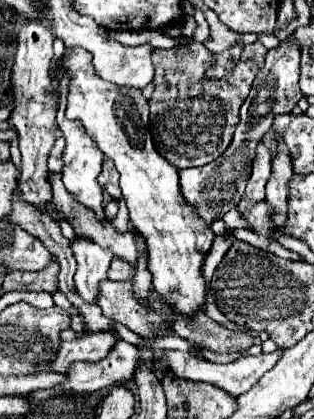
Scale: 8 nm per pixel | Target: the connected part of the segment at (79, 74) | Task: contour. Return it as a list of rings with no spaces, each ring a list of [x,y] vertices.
[[[65,48],[65,54],[57,60],[57,66],[51,76],[51,98],[59,102],[59,84],[61,80],[69,80],[69,92],[67,92],[67,118],[83,122],[85,130],[93,136],[97,148],[113,160],[117,172],[121,174],[121,190],[129,208],[131,216],[131,226],[137,228],[145,238],[147,238],[147,248],[149,248],[149,270],[153,274],[153,288],[155,292],[165,300],[165,304],[173,306],[179,310],[183,316],[193,316],[197,308],[203,306],[205,300],[205,280],[201,276],[201,264],[203,256],[207,254],[207,248],[211,248],[211,240],[215,238],[211,226],[197,214],[195,206],[191,206],[185,196],[181,194],[181,184],[179,184],[179,170],[175,170],[173,164],[167,162],[159,154],[159,150],[153,144],[151,132],[149,132],[149,102],[141,94],[139,88],[129,88],[129,86],[117,86],[101,76],[97,76],[93,62],[91,62],[91,52],[85,48]]]

